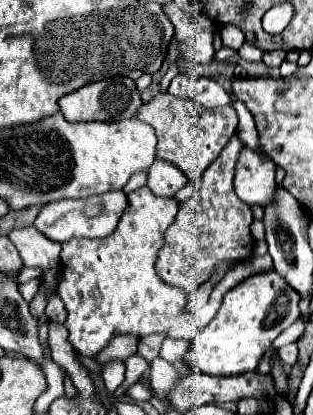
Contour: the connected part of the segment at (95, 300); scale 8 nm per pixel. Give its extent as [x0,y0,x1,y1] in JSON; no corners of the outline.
[58,185,272,357]

